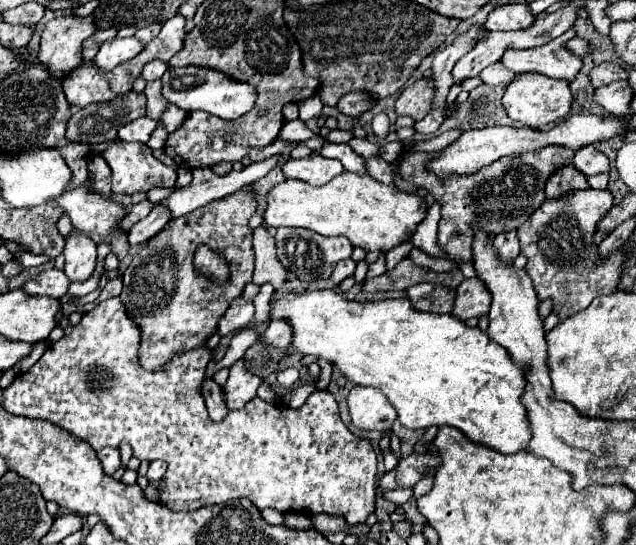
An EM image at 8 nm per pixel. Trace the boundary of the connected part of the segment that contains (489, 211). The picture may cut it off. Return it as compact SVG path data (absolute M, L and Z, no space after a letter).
M547 146L533 154L519 154L517 158L501 158L491 166L481 168L477 174L471 176L451 176L449 180L441 182L433 174L425 170L423 162L429 162L435 152L417 152L405 154L401 162L401 176L407 182L413 182L425 188L439 204L441 204L441 222L439 222L439 246L449 254L453 260L467 260L471 262L471 226L477 224L491 236L501 232L517 230L541 204L543 204L543 190L547 178L563 166L573 162L575 152L561 146Z

